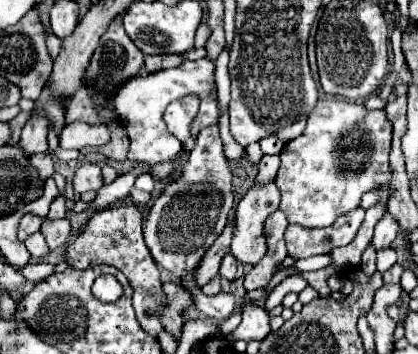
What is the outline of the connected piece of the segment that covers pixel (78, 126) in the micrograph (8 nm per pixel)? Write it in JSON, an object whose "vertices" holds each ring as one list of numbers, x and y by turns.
{"vertices":[[82,121,68,123,60,133,62,149,84,149,84,147,102,147,110,141,110,131,104,123,88,125]]}

